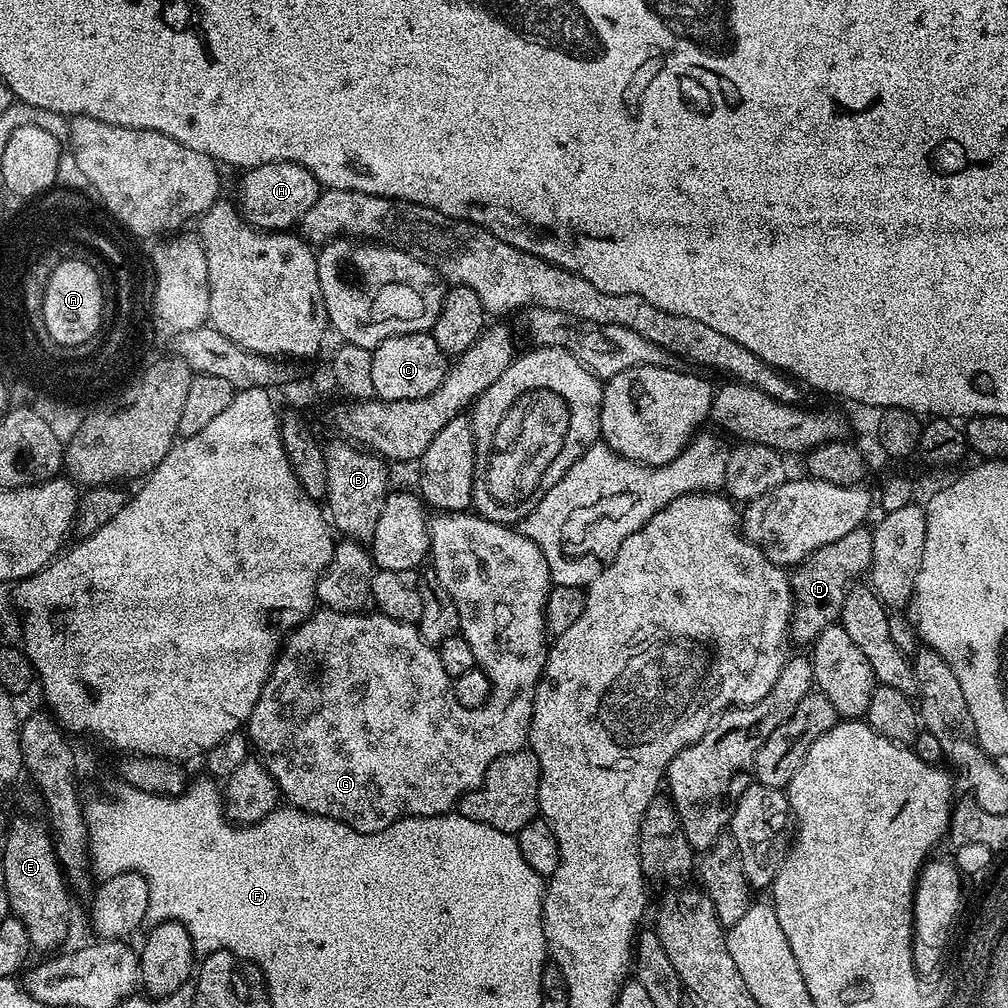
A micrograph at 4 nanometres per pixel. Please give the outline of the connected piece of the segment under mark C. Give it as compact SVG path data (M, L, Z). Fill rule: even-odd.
M431 331L407 332L386 338L371 349L371 377L375 395L380 400L423 399L444 378L446 357L444 351L434 342Z

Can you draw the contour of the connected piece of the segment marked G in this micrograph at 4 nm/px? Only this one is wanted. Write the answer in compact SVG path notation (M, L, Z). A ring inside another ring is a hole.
M316 610L303 624L293 628L281 647L280 655L276 657L262 694L258 694L258 702L246 725L251 747L260 751L259 759L263 767L276 779L279 795L281 792L289 805L317 812L320 816L332 816L359 832L386 830L386 826L405 816L438 816L447 813L461 796L484 781L490 762L508 752L504 749L504 740L512 744L512 752L519 752L528 744L528 732L520 732L520 740L512 740L512 736L508 736L508 732L512 732L512 724L508 724L508 720L504 720L504 732L496 728L496 720L488 720L488 724L480 720L480 724L476 724L476 708L462 706L452 697L452 680L446 670L442 670L439 651L421 638L416 624L403 624L379 614L368 615Z

